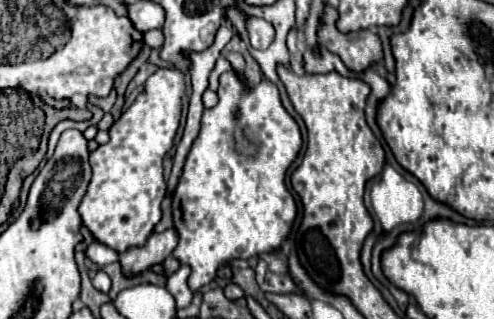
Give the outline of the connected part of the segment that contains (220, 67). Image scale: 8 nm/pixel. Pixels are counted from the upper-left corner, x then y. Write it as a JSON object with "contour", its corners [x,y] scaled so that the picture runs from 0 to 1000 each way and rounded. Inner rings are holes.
{"contour":[[[445,176],[435,197],[429,232],[425,232],[425,270],[421,270],[421,276],[425,276],[425,282],[437,282],[437,276],[441,276],[441,245],[445,245],[445,232],[457,226],[457,219],[466,219],[466,213],[470,213],[468,201],[451,176]]]}

